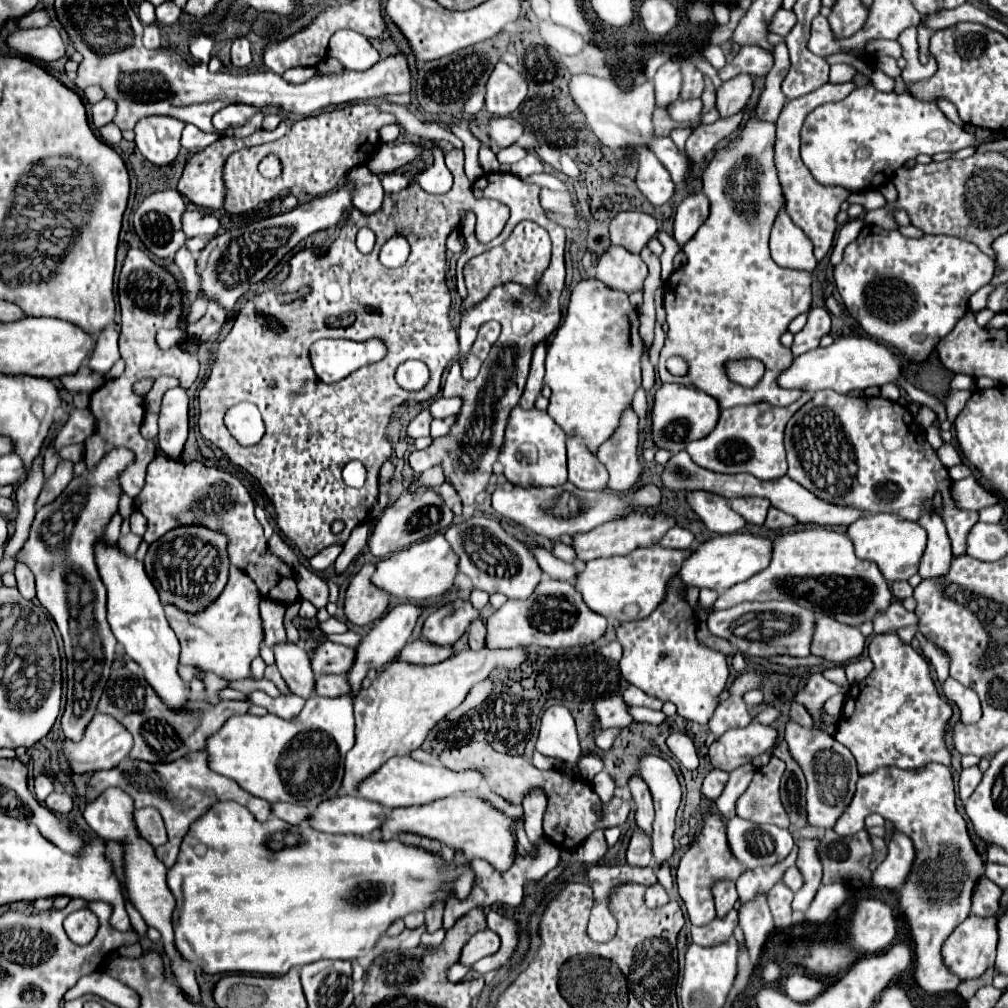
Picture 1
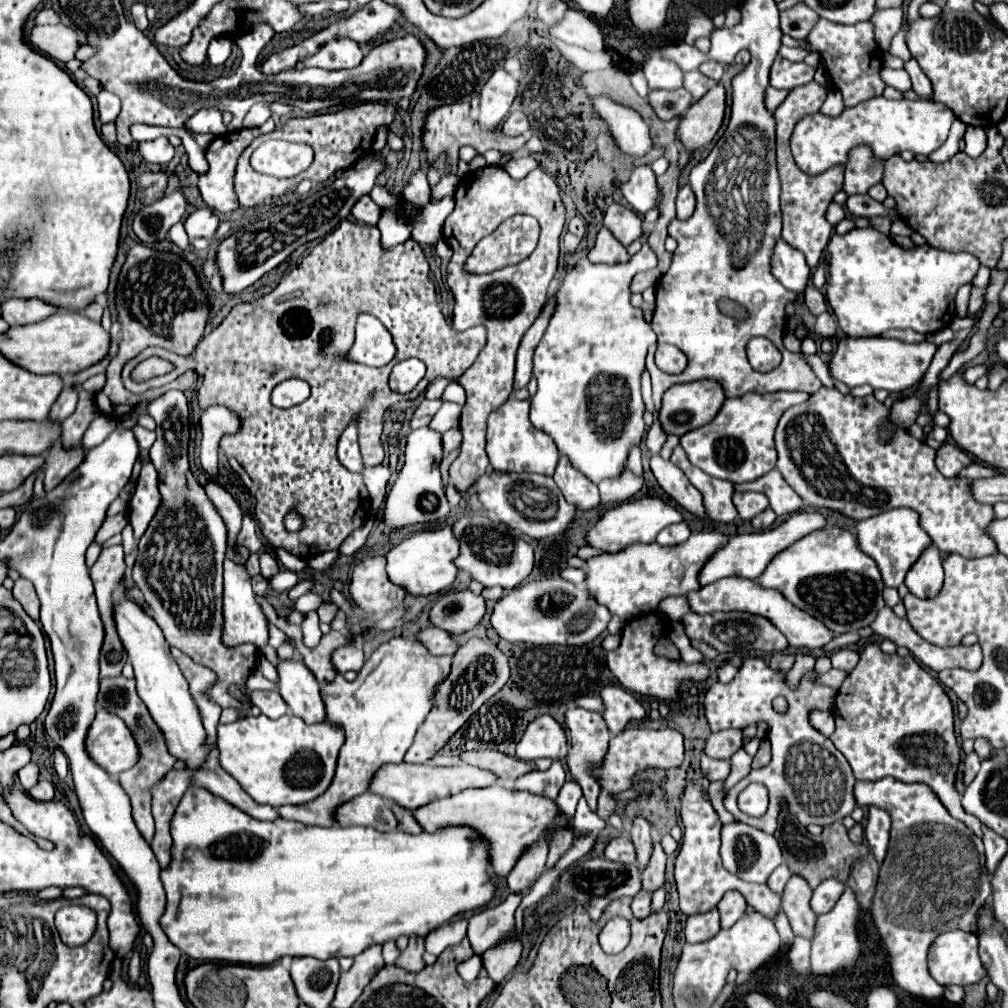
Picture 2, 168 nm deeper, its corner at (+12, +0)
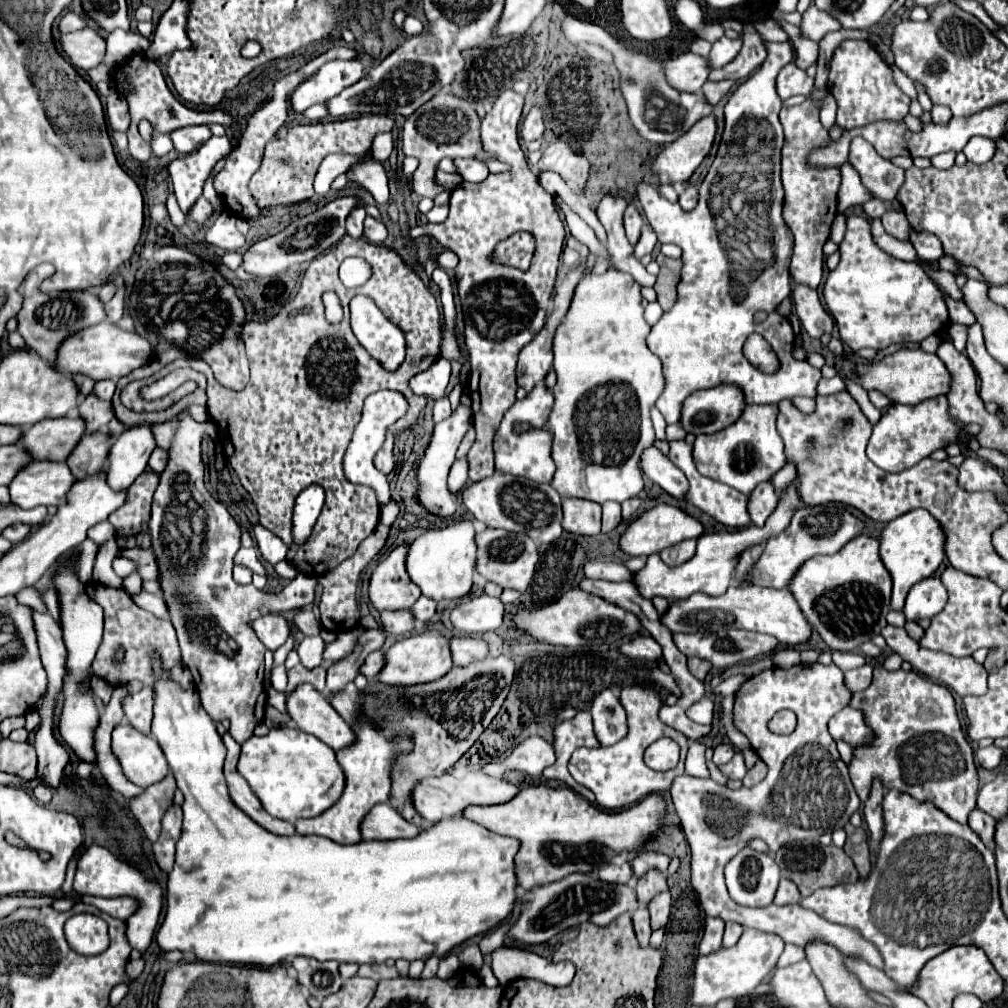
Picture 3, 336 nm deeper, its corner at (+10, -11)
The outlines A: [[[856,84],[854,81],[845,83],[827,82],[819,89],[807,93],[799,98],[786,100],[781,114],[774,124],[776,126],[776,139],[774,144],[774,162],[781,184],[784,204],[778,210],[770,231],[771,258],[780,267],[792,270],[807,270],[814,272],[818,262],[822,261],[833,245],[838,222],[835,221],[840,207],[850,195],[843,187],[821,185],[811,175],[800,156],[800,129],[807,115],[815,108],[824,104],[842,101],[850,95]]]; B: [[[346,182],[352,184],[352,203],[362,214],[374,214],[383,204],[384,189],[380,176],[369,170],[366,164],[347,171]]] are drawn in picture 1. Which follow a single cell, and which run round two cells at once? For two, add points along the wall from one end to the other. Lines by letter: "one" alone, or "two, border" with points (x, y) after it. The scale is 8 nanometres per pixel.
A: two, border (783, 204), (786, 213), (812, 243), (813, 253), (818, 261)
B: one

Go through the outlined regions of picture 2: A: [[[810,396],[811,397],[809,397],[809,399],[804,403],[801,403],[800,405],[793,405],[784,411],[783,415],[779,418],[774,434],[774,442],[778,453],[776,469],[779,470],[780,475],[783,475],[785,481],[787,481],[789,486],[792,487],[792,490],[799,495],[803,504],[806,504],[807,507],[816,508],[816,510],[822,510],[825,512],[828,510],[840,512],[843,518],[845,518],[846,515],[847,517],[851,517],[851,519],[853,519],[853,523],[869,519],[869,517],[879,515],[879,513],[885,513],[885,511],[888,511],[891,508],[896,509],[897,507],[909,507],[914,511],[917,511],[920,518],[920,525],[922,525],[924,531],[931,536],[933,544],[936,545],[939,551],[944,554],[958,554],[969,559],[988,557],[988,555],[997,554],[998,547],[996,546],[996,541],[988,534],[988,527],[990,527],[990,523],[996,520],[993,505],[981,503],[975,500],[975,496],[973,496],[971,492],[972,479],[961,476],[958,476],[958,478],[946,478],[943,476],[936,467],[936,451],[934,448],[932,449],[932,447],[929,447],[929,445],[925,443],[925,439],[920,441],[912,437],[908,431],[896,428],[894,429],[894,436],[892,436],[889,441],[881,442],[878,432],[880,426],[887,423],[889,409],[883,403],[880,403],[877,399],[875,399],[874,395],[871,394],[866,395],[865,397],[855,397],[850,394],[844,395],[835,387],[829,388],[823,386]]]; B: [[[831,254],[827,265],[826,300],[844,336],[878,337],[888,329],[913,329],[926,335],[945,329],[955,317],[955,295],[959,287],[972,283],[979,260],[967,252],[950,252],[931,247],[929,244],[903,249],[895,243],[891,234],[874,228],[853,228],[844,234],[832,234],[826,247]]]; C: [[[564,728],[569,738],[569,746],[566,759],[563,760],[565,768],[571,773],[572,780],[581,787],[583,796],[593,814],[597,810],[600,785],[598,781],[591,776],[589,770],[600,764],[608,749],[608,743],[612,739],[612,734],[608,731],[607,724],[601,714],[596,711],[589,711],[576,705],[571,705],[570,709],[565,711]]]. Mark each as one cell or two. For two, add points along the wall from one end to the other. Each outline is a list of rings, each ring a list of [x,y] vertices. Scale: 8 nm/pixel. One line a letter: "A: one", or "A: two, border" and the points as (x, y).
A: one
B: one
C: one

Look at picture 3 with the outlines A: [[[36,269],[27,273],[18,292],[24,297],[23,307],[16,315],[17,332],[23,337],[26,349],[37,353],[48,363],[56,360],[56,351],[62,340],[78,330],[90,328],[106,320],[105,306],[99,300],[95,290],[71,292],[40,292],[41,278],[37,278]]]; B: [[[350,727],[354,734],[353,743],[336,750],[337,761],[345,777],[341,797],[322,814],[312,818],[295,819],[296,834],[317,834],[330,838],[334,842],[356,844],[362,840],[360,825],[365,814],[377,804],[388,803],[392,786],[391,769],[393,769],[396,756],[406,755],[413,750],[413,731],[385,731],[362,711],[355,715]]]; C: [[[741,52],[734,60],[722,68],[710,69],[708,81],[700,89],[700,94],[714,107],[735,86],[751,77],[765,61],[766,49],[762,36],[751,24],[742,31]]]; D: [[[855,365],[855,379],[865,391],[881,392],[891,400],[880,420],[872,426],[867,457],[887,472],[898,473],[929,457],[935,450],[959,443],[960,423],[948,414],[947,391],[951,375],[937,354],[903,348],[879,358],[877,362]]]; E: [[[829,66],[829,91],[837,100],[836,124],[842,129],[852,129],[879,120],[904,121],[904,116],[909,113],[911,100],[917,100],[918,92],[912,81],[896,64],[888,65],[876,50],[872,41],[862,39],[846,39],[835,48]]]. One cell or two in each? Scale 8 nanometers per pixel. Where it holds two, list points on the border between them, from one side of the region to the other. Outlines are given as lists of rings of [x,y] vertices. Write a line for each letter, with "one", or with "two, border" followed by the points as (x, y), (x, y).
A: one
B: one
C: two, border (708, 81), (728, 79), (736, 84)
D: two, border (945, 395), (935, 395), (914, 404), (892, 403)
E: two, border (890, 65), (893, 81), (911, 99)

